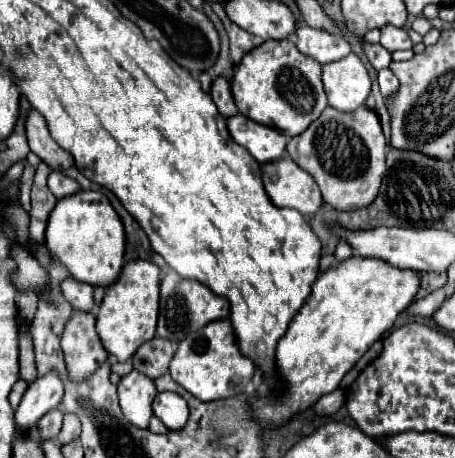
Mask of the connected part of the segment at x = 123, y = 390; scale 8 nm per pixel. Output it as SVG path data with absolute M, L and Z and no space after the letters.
M136 370L120 378L118 398L120 398L120 408L126 420L138 428L148 428L150 418L154 416L152 400L156 398L156 394L158 390L154 382Z

